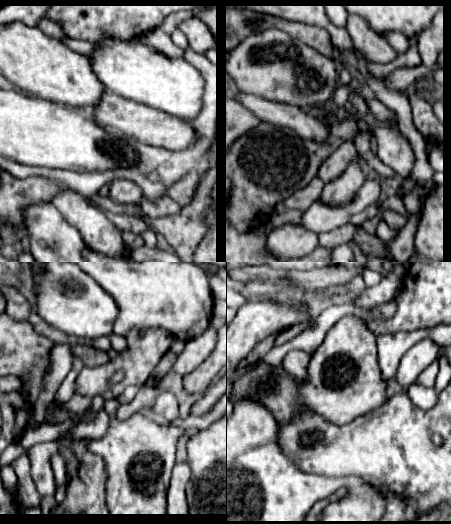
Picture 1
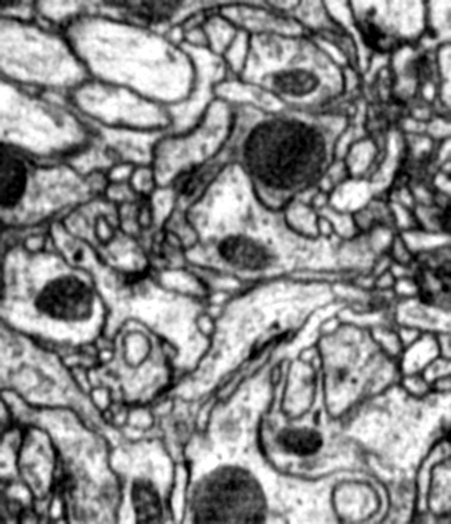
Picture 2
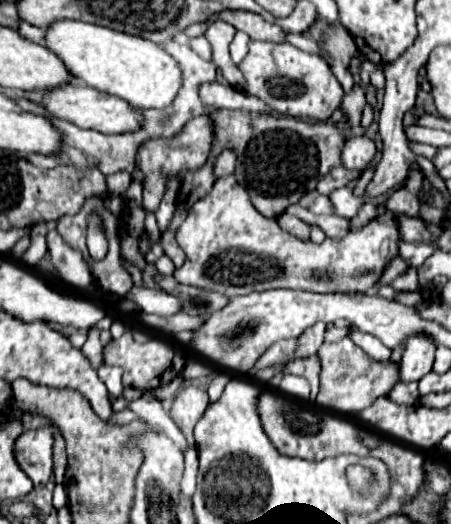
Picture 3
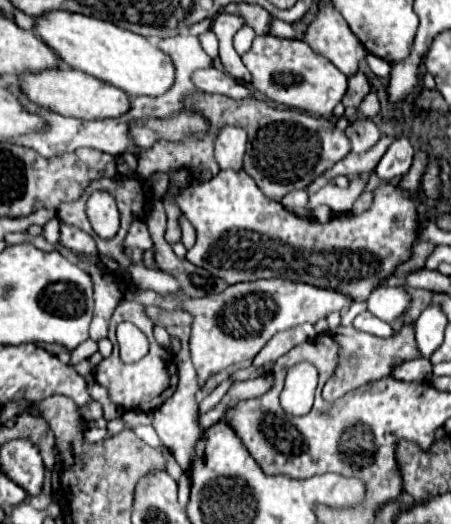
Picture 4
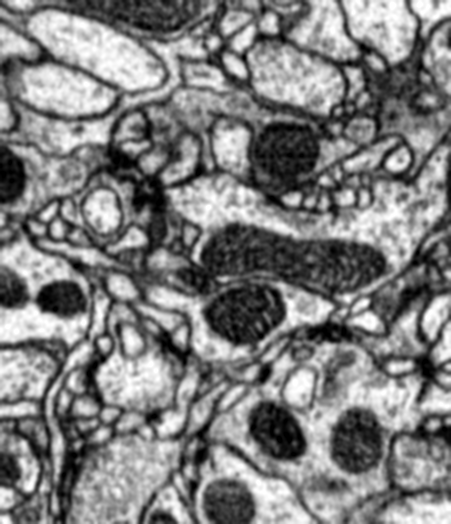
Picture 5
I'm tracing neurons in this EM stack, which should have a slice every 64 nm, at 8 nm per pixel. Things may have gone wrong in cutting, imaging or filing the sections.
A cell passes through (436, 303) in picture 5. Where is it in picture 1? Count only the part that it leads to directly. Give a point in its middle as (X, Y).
(422, 354)

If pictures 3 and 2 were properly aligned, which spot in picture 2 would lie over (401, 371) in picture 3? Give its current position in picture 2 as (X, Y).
(409, 355)

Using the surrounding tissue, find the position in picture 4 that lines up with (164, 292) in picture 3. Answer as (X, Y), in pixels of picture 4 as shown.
(175, 272)

